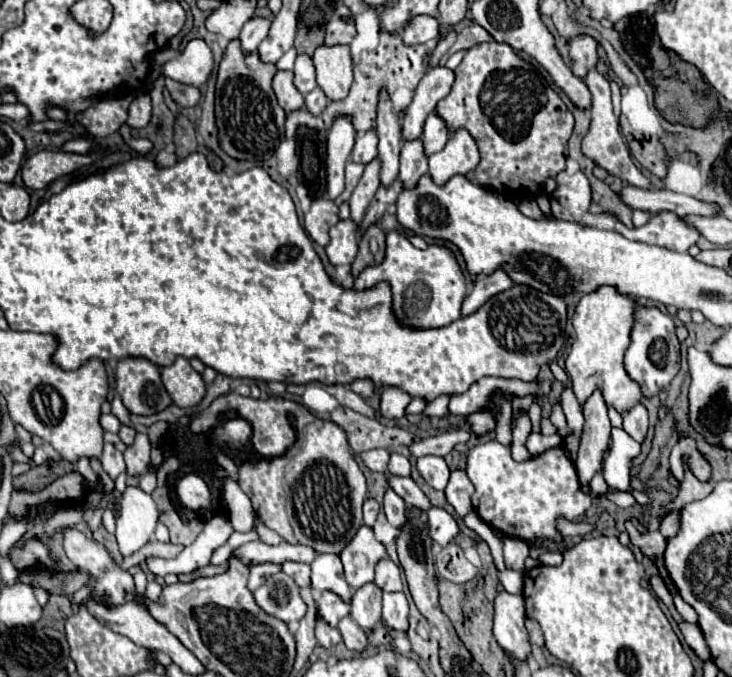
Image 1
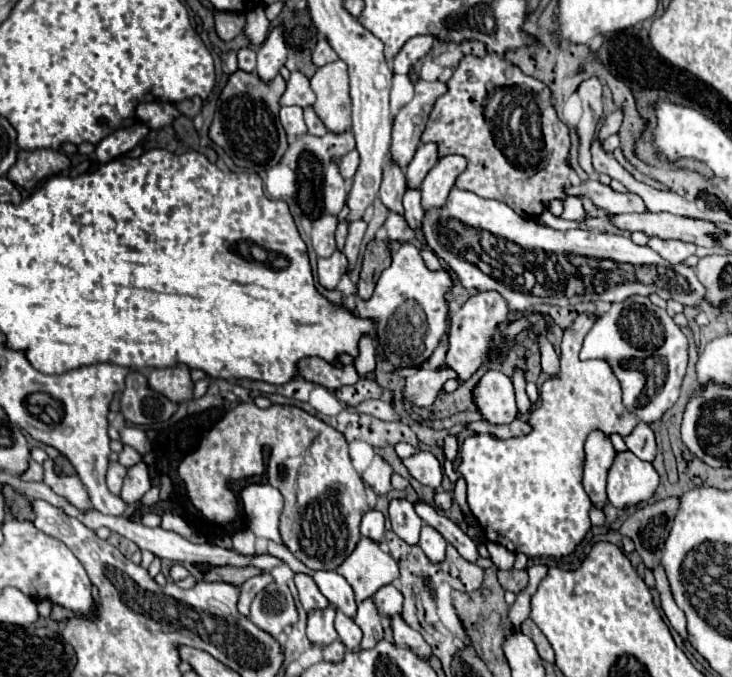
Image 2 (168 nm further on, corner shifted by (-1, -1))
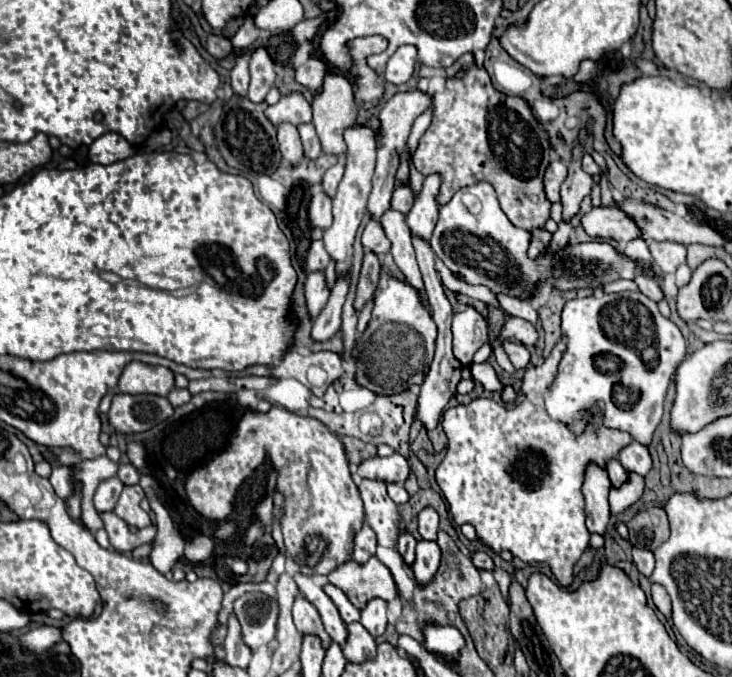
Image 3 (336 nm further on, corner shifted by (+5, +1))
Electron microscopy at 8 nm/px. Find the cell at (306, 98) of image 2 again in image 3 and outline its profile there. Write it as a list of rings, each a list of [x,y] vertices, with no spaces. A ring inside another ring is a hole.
[[[294,91],[294,93],[282,95],[276,105],[268,105],[266,117],[274,125],[284,123],[284,121],[288,121],[292,125],[300,125],[300,123],[310,123],[312,111],[310,111],[310,103],[306,101],[306,97],[298,91]]]

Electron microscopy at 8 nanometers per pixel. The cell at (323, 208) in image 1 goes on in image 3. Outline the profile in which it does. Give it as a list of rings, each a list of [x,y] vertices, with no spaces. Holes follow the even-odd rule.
[[[320,239],[312,241],[310,249],[308,249],[308,257],[306,257],[306,269],[308,271],[320,271],[326,269],[328,265],[328,251],[324,251],[324,243]]]

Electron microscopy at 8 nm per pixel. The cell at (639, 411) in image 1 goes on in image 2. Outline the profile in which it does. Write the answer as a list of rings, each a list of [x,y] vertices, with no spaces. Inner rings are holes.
[[[642,421],[636,425],[634,433],[630,437],[624,439],[628,451],[632,451],[638,459],[652,463],[656,457],[656,441],[654,441],[654,433],[648,425],[642,425]]]

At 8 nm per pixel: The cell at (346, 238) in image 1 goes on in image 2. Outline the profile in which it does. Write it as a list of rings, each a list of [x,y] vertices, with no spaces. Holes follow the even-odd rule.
[[[336,251],[328,259],[318,259],[318,283],[324,289],[336,289],[342,273],[346,271],[346,257]]]

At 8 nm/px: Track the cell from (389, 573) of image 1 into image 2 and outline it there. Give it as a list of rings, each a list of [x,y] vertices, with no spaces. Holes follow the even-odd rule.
[[[384,585],[382,589],[378,589],[378,593],[374,595],[374,603],[380,617],[392,617],[402,613],[402,593],[398,593],[394,585]]]

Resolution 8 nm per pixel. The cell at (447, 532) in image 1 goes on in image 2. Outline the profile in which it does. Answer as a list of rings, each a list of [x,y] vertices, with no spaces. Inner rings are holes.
[[[424,525],[422,527],[422,533],[420,533],[420,543],[422,551],[426,553],[428,561],[430,563],[440,563],[444,557],[446,557],[446,539],[430,525]]]

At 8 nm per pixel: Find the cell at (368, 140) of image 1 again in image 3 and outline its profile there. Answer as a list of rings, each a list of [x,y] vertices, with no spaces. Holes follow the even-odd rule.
[[[340,161],[340,163],[336,163],[336,165],[332,165],[332,167],[324,173],[322,187],[324,187],[324,191],[326,191],[330,197],[334,197],[334,195],[336,195],[336,187],[338,187],[338,183],[340,183],[342,175],[344,175],[344,163],[342,163],[342,161]]]

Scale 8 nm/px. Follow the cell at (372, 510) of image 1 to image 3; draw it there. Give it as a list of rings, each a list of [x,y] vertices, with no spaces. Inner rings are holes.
[[[366,523],[362,525],[362,529],[356,533],[354,537],[354,559],[358,563],[364,563],[366,559],[370,559],[376,553],[376,533],[372,531],[372,527],[368,527]]]

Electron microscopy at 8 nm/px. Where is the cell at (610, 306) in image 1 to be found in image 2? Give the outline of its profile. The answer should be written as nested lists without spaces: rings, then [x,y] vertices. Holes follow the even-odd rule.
[[[578,315],[574,325],[564,331],[560,345],[560,371],[540,387],[542,403],[528,413],[530,433],[512,439],[500,439],[490,433],[472,433],[460,445],[456,471],[468,485],[468,507],[478,519],[484,537],[512,553],[524,553],[528,557],[564,557],[582,543],[592,527],[588,517],[592,503],[582,487],[584,441],[594,429],[602,431],[606,437],[612,433],[626,437],[638,425],[638,421],[622,409],[622,389],[618,389],[618,379],[610,373],[610,365],[606,365],[606,361],[580,361],[578,357],[590,325],[594,325],[594,315]]]

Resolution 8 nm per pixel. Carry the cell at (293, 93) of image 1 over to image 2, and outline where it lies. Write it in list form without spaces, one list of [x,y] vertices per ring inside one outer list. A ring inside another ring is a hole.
[[[282,107],[280,109],[280,123],[282,123],[288,137],[298,137],[298,135],[306,133],[302,109],[298,109],[298,107]]]

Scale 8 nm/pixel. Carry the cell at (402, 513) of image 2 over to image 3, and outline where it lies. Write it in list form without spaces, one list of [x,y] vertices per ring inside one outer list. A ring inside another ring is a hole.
[[[402,531],[402,533],[400,533],[400,539],[398,539],[398,543],[396,543],[396,547],[398,547],[400,555],[404,557],[404,563],[412,565],[412,563],[414,563],[414,547],[416,547],[416,539],[414,539],[408,531]]]

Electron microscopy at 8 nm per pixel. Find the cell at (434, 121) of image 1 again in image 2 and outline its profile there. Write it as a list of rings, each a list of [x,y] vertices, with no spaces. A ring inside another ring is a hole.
[[[420,145],[414,159],[410,161],[410,165],[406,169],[406,185],[408,185],[408,189],[420,189],[424,177],[436,165],[436,161],[438,161],[438,155],[436,155],[434,145]]]

